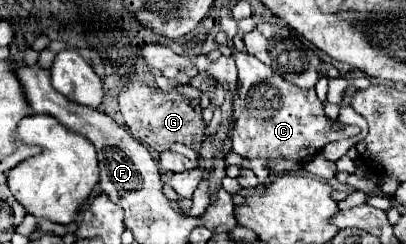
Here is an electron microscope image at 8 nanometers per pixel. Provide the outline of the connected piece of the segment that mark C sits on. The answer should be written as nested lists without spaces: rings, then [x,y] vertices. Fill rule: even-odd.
[[[233,50],[239,70],[239,88],[233,104],[233,128],[231,144],[233,152],[253,160],[253,158],[287,158],[287,160],[309,160],[319,154],[321,148],[333,140],[345,140],[357,136],[361,130],[357,126],[331,128],[329,118],[323,114],[323,104],[315,90],[301,90],[295,84],[283,80],[275,70],[265,66],[261,60],[247,52]]]

